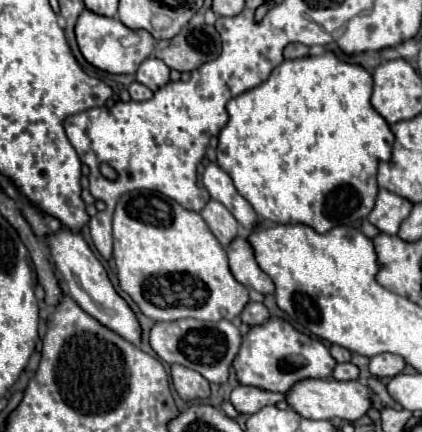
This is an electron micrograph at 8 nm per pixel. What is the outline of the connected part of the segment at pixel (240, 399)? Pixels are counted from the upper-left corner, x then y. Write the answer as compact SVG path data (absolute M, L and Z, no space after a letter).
M236 386L230 394L230 402L234 404L234 408L240 414L254 414L268 404L278 404L284 400L286 400L284 394L264 392L260 388L252 388L252 386Z

